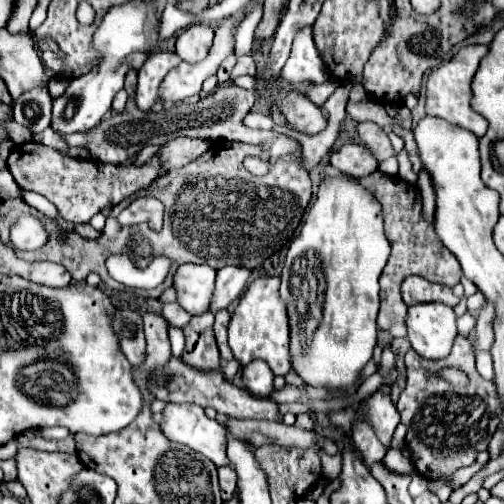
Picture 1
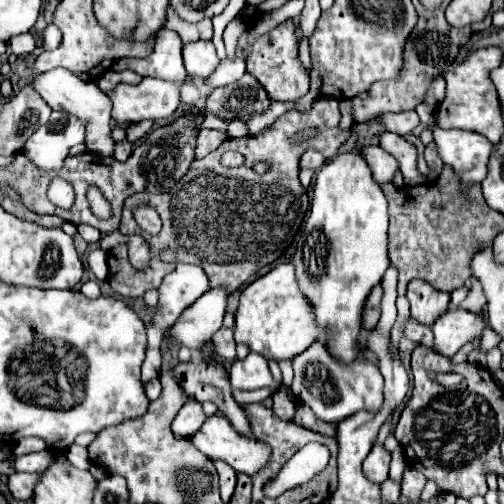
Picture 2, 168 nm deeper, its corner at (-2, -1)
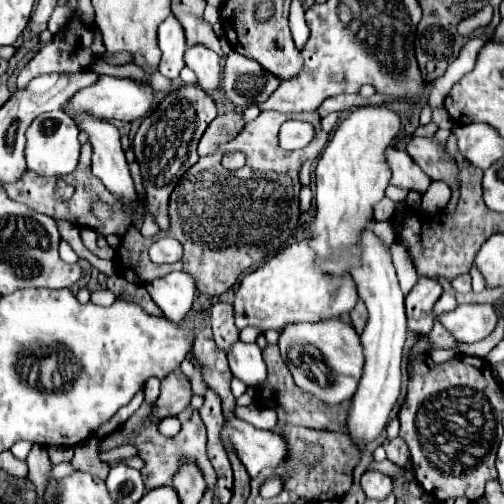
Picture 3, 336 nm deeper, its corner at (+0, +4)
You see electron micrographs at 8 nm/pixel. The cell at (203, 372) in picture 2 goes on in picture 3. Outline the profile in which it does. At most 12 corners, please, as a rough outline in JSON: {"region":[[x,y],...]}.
{"region":[[178,371],[162,379],[154,417],[178,415],[190,405],[190,381]]}

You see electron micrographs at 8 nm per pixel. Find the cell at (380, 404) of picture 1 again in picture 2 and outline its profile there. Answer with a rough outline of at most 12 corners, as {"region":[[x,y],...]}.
{"region":[[322,340],[292,358],[292,392],[324,422],[380,410],[384,380]]}

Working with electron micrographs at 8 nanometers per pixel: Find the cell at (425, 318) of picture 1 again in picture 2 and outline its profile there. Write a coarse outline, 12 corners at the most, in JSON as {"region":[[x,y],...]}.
{"region":[[456,308],[432,326],[434,348],[454,356],[482,338],[486,318]]}

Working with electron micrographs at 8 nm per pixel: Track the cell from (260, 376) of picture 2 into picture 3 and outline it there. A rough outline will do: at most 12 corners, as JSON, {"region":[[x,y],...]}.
{"region":[[236,341],[228,351],[232,375],[248,387],[268,377],[256,343]]}

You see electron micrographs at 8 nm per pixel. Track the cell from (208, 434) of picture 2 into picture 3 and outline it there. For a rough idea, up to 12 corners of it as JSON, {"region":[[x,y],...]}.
{"region":[[240,419],[224,423],[220,441],[250,477],[286,457],[278,433]]}

